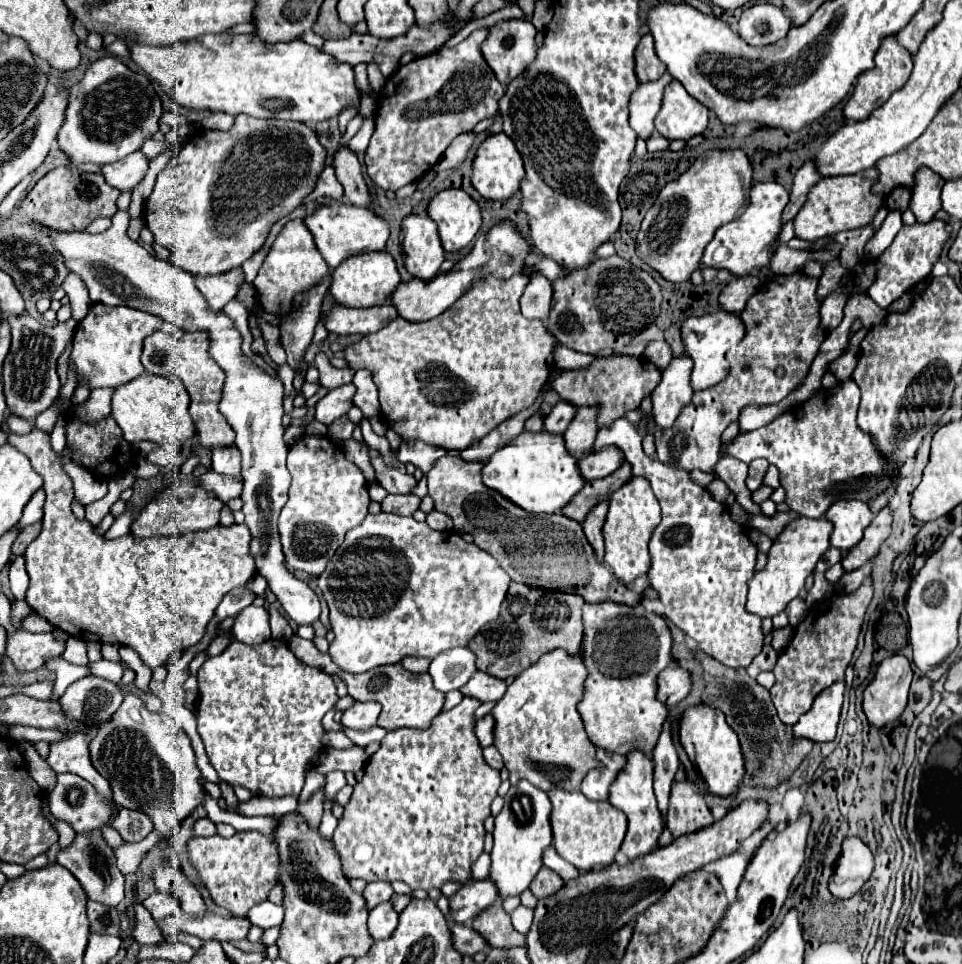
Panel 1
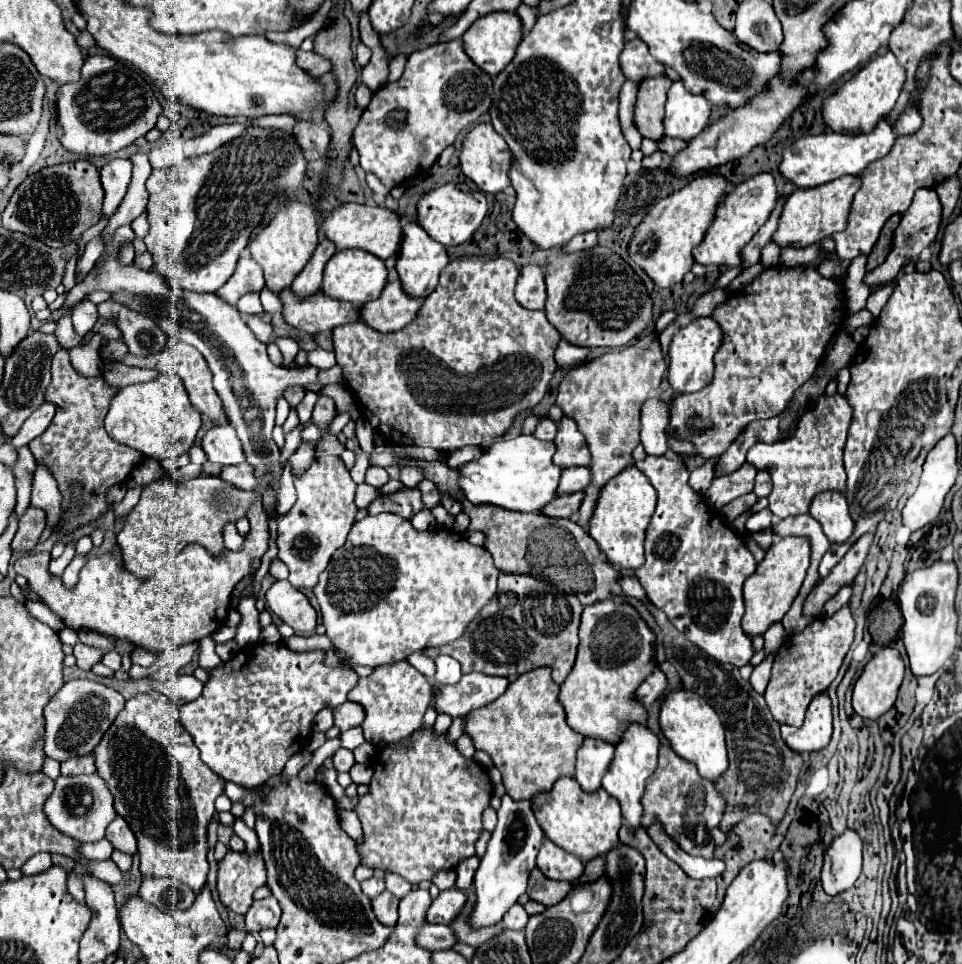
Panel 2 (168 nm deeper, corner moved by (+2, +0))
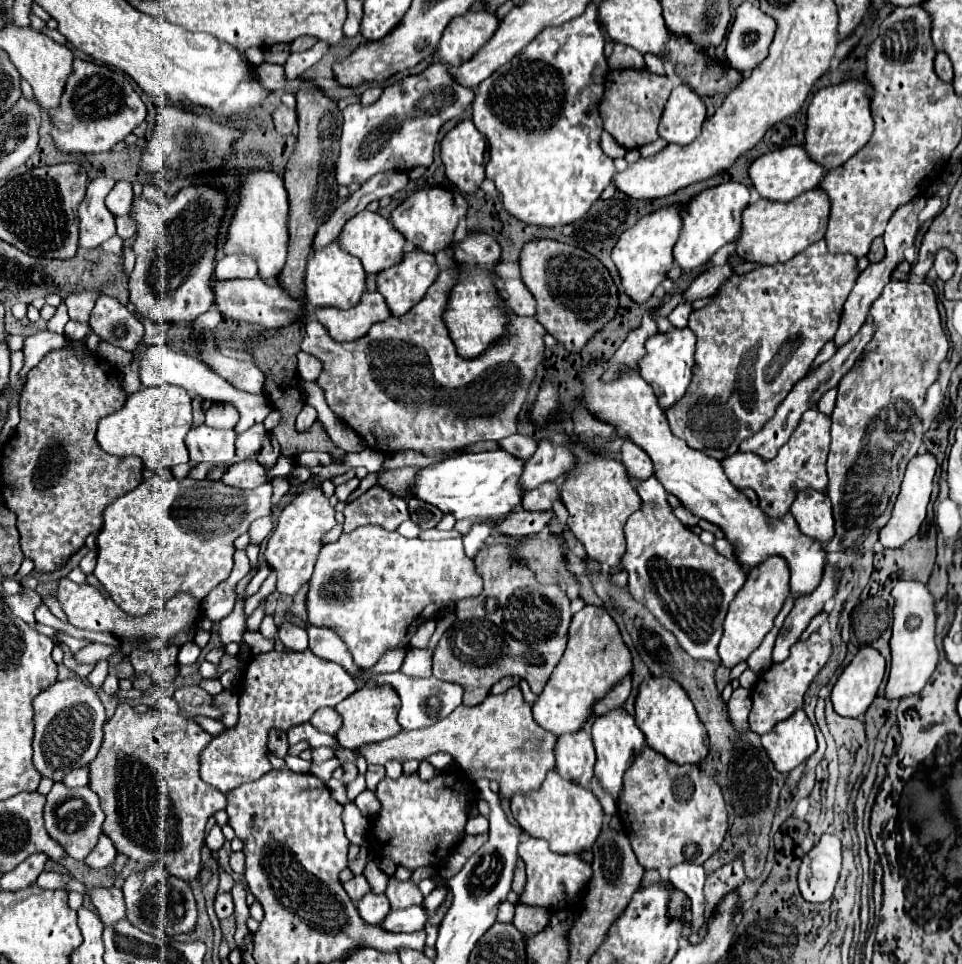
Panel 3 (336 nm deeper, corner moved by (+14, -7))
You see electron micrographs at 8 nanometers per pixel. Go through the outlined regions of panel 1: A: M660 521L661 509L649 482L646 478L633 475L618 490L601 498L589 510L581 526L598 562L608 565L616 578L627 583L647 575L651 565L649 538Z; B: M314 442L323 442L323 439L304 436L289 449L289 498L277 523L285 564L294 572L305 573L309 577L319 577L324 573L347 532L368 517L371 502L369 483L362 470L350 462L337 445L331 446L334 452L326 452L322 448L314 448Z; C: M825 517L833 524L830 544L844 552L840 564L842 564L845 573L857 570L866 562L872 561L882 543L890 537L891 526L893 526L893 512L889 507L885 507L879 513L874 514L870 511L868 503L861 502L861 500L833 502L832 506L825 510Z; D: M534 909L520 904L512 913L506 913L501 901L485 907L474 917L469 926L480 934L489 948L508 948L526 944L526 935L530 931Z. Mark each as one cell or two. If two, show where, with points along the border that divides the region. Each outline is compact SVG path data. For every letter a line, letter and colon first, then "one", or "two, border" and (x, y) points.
A: two, border (608, 496), (607, 512), (601, 527), (603, 562)
B: one
C: two, border (875, 514), (864, 528), (861, 538), (844, 552)
D: two, border (509, 913), (511, 925), (519, 933), (524, 934)

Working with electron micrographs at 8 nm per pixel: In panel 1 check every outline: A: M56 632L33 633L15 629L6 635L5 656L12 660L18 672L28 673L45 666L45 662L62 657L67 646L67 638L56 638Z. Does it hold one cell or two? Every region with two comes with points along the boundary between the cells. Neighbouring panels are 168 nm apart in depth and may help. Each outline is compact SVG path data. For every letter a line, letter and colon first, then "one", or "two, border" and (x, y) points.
A: one

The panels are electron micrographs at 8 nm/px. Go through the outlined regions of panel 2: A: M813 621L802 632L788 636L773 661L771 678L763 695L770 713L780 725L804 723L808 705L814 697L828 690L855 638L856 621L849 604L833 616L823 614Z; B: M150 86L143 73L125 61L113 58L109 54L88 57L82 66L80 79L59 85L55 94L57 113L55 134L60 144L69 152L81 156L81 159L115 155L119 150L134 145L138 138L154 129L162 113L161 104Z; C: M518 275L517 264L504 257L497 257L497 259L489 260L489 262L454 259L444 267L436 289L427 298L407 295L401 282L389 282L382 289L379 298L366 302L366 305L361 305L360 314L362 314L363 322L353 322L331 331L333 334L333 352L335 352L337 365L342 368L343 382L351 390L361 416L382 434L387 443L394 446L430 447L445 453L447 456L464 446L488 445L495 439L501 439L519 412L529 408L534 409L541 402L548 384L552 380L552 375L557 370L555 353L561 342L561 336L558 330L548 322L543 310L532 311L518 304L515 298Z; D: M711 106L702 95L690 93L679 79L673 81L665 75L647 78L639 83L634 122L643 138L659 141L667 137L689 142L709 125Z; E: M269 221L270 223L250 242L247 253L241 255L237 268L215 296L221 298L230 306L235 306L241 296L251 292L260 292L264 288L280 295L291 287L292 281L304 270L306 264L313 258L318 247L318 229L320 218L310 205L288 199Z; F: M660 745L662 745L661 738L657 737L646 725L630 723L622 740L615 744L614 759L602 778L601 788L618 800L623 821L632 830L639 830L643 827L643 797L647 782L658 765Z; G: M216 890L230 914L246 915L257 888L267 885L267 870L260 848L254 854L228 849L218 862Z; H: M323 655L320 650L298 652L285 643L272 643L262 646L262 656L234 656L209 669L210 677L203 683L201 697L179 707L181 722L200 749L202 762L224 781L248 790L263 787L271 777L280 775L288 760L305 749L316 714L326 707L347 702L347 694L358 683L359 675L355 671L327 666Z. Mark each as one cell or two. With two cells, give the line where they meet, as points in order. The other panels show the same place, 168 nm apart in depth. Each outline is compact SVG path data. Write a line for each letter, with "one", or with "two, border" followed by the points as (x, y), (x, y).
A: one
B: one
C: two, border (425, 299), (417, 316), (408, 325), (395, 331), (382, 332), (363, 320)
D: two, border (673, 81), (667, 89), (664, 104), (662, 130), (665, 136)
E: two, border (246, 253), (261, 268), (265, 287)
F: one
G: one
H: one

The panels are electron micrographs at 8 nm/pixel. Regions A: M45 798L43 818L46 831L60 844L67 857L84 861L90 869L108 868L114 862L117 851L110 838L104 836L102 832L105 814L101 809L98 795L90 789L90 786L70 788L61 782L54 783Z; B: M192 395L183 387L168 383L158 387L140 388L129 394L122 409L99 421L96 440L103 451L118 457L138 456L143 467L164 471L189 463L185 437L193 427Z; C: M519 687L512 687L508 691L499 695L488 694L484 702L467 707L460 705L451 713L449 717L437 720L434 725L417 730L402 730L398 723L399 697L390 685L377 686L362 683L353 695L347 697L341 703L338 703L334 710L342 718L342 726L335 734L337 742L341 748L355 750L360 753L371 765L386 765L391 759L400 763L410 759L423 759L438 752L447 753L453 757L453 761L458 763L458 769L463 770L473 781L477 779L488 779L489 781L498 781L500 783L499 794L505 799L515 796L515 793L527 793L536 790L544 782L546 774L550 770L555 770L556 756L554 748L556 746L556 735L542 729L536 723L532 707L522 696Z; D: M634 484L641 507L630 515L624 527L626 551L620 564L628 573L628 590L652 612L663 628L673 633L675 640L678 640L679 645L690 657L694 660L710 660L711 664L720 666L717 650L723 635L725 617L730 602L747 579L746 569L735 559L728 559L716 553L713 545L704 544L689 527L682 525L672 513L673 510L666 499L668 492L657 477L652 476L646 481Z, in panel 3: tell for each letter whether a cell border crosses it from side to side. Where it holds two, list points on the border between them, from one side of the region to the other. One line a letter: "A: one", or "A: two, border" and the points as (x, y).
A: two, border (102, 832), (93, 846), (83, 860)
B: one
C: two, border (401, 730), (393, 736), (374, 743), (360, 744), (354, 749)
D: one

